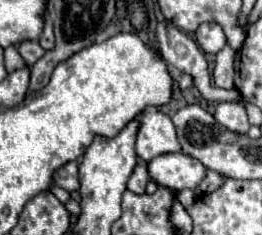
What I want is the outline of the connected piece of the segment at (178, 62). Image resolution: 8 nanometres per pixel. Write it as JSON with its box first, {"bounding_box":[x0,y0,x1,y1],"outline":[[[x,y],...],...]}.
{"bounding_box":[155,22,239,102],"outline":[[[159,22],[155,36],[157,36],[159,52],[167,60],[167,64],[173,64],[185,70],[187,74],[191,74],[203,98],[215,100],[215,102],[227,102],[239,96],[237,90],[221,90],[217,86],[211,86],[211,80],[207,74],[207,60],[199,50],[199,46],[185,32],[171,26],[169,22]]]}

